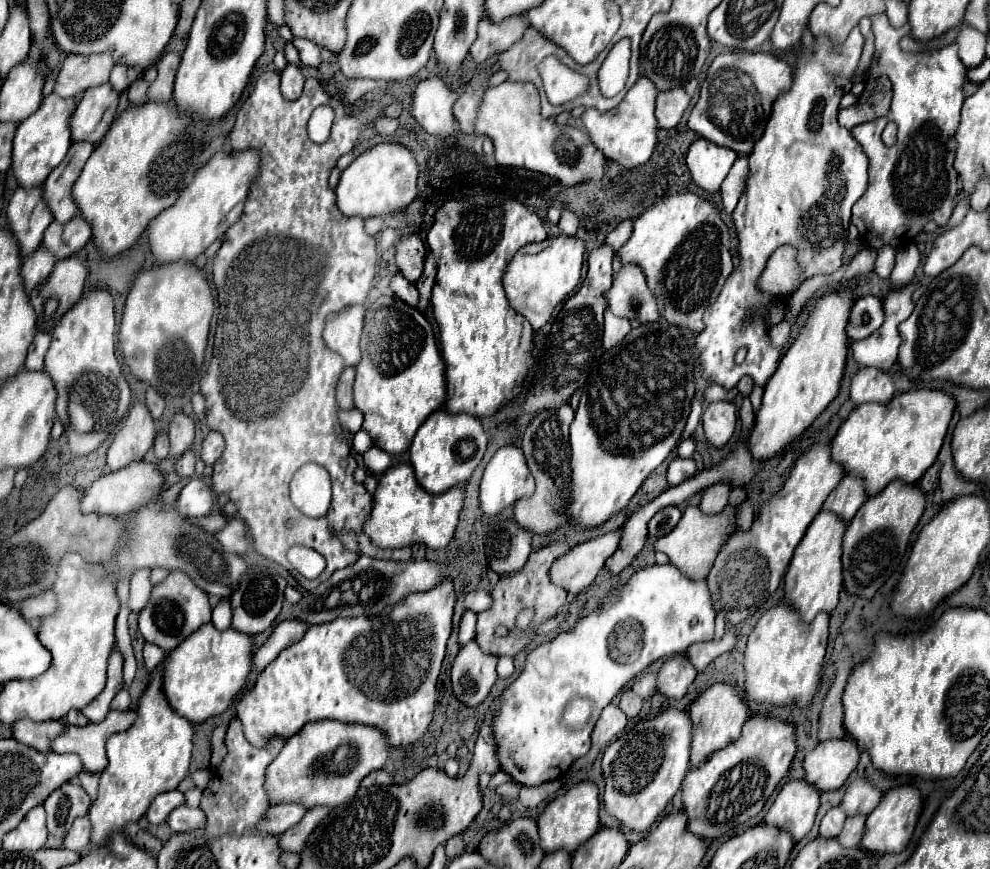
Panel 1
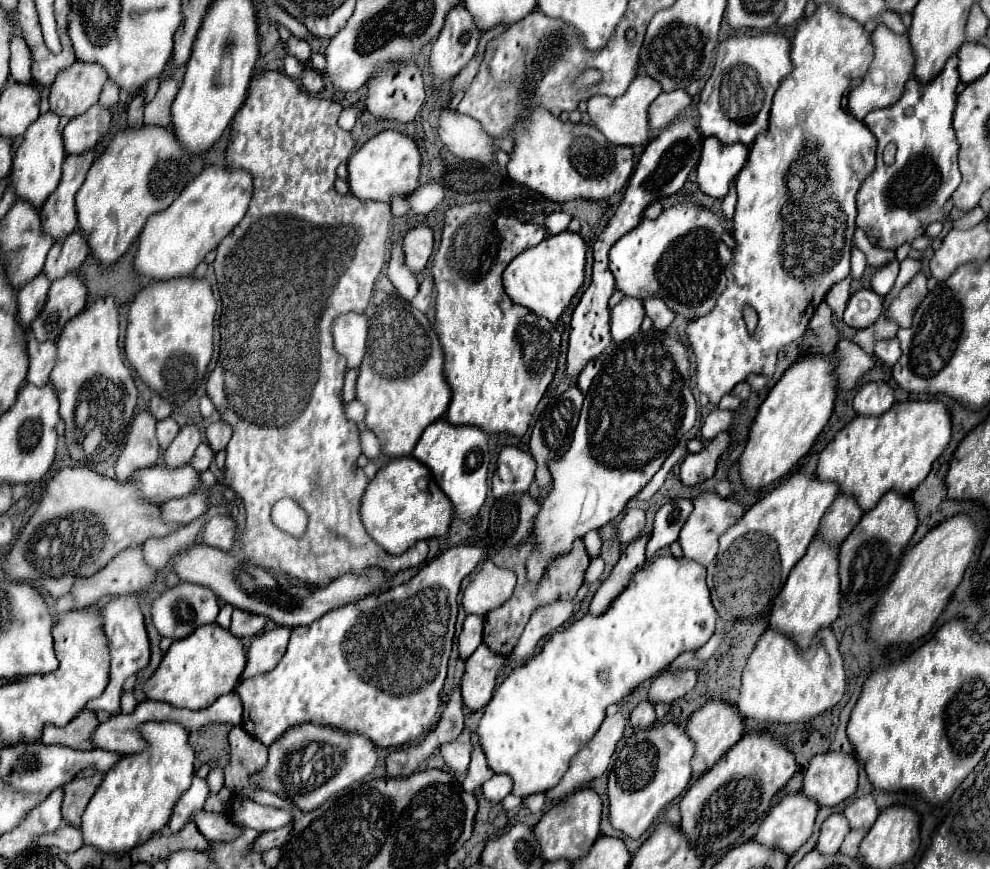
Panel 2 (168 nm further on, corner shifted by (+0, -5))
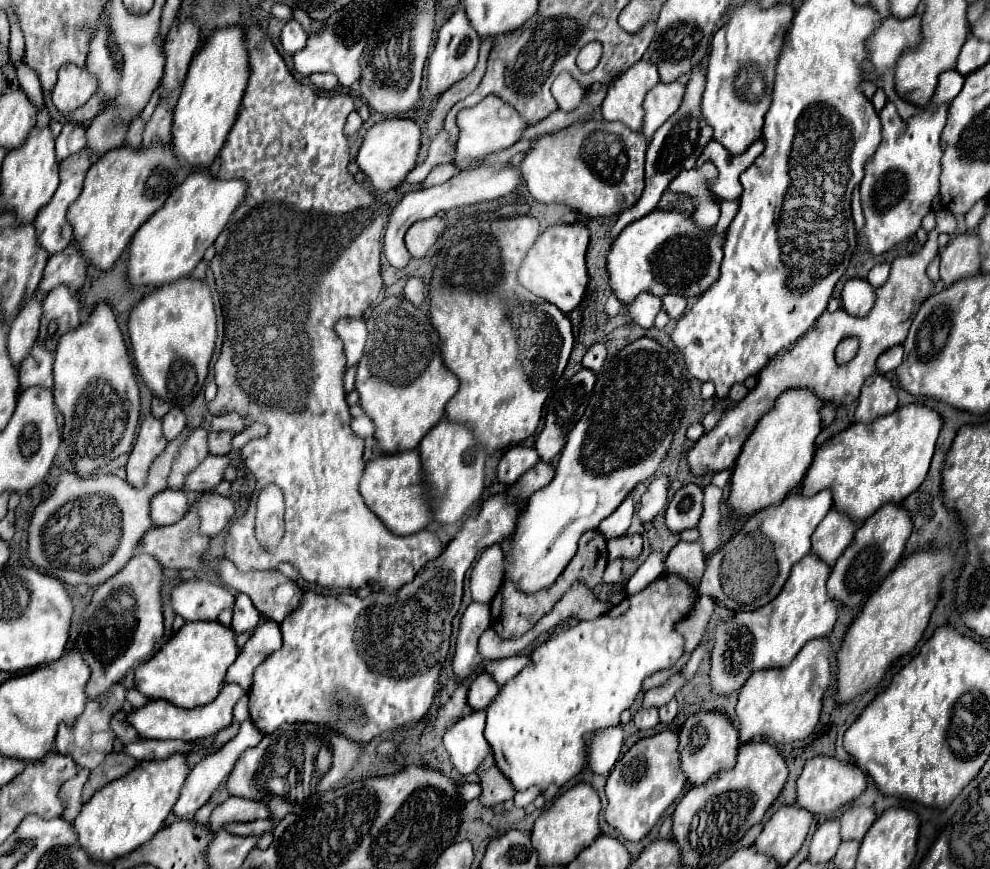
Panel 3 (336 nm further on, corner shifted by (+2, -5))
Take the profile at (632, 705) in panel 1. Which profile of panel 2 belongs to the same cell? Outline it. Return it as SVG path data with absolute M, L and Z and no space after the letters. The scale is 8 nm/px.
M640 702L630 714L630 724L632 726L650 728L654 722L656 722L656 714L654 714L654 706L650 702Z

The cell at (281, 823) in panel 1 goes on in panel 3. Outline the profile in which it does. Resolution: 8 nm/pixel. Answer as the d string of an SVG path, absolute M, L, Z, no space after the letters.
M230 796L228 800L224 800L222 804L218 804L214 808L214 812L210 814L210 820L206 822L206 828L210 830L210 834L218 834L224 824L250 822L250 820L258 820L258 818L270 818L270 810L264 802Z

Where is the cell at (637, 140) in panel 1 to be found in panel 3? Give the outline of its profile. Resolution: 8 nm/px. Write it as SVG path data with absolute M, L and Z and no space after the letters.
M638 60L636 66L628 68L628 72L622 72L616 80L612 80L608 96L602 102L602 116L610 122L622 122L638 132L644 118L644 96L658 82L660 78L656 64Z

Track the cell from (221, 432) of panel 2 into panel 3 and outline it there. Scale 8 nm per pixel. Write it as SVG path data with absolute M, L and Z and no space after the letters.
M228 412L228 414L222 414L222 416L214 416L212 420L212 428L214 430L232 430L232 432L242 432L246 428L246 418L240 418L238 412Z

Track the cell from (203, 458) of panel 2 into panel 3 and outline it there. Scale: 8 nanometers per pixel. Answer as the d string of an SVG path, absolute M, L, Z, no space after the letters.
M210 432L210 436L208 436L210 454L216 454L216 456L230 454L232 452L232 438L234 438L234 432Z

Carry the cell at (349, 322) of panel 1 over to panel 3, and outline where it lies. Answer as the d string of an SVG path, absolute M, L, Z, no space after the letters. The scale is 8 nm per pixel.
M340 318L336 322L336 332L344 342L344 352L346 352L346 364L356 366L362 358L364 342L368 336L366 322L362 318Z

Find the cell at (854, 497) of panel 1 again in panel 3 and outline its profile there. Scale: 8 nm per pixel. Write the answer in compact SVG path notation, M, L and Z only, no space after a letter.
M832 508L812 534L812 552L832 566L840 558L840 552L844 552L852 542L856 528L858 524L854 524L846 514Z

